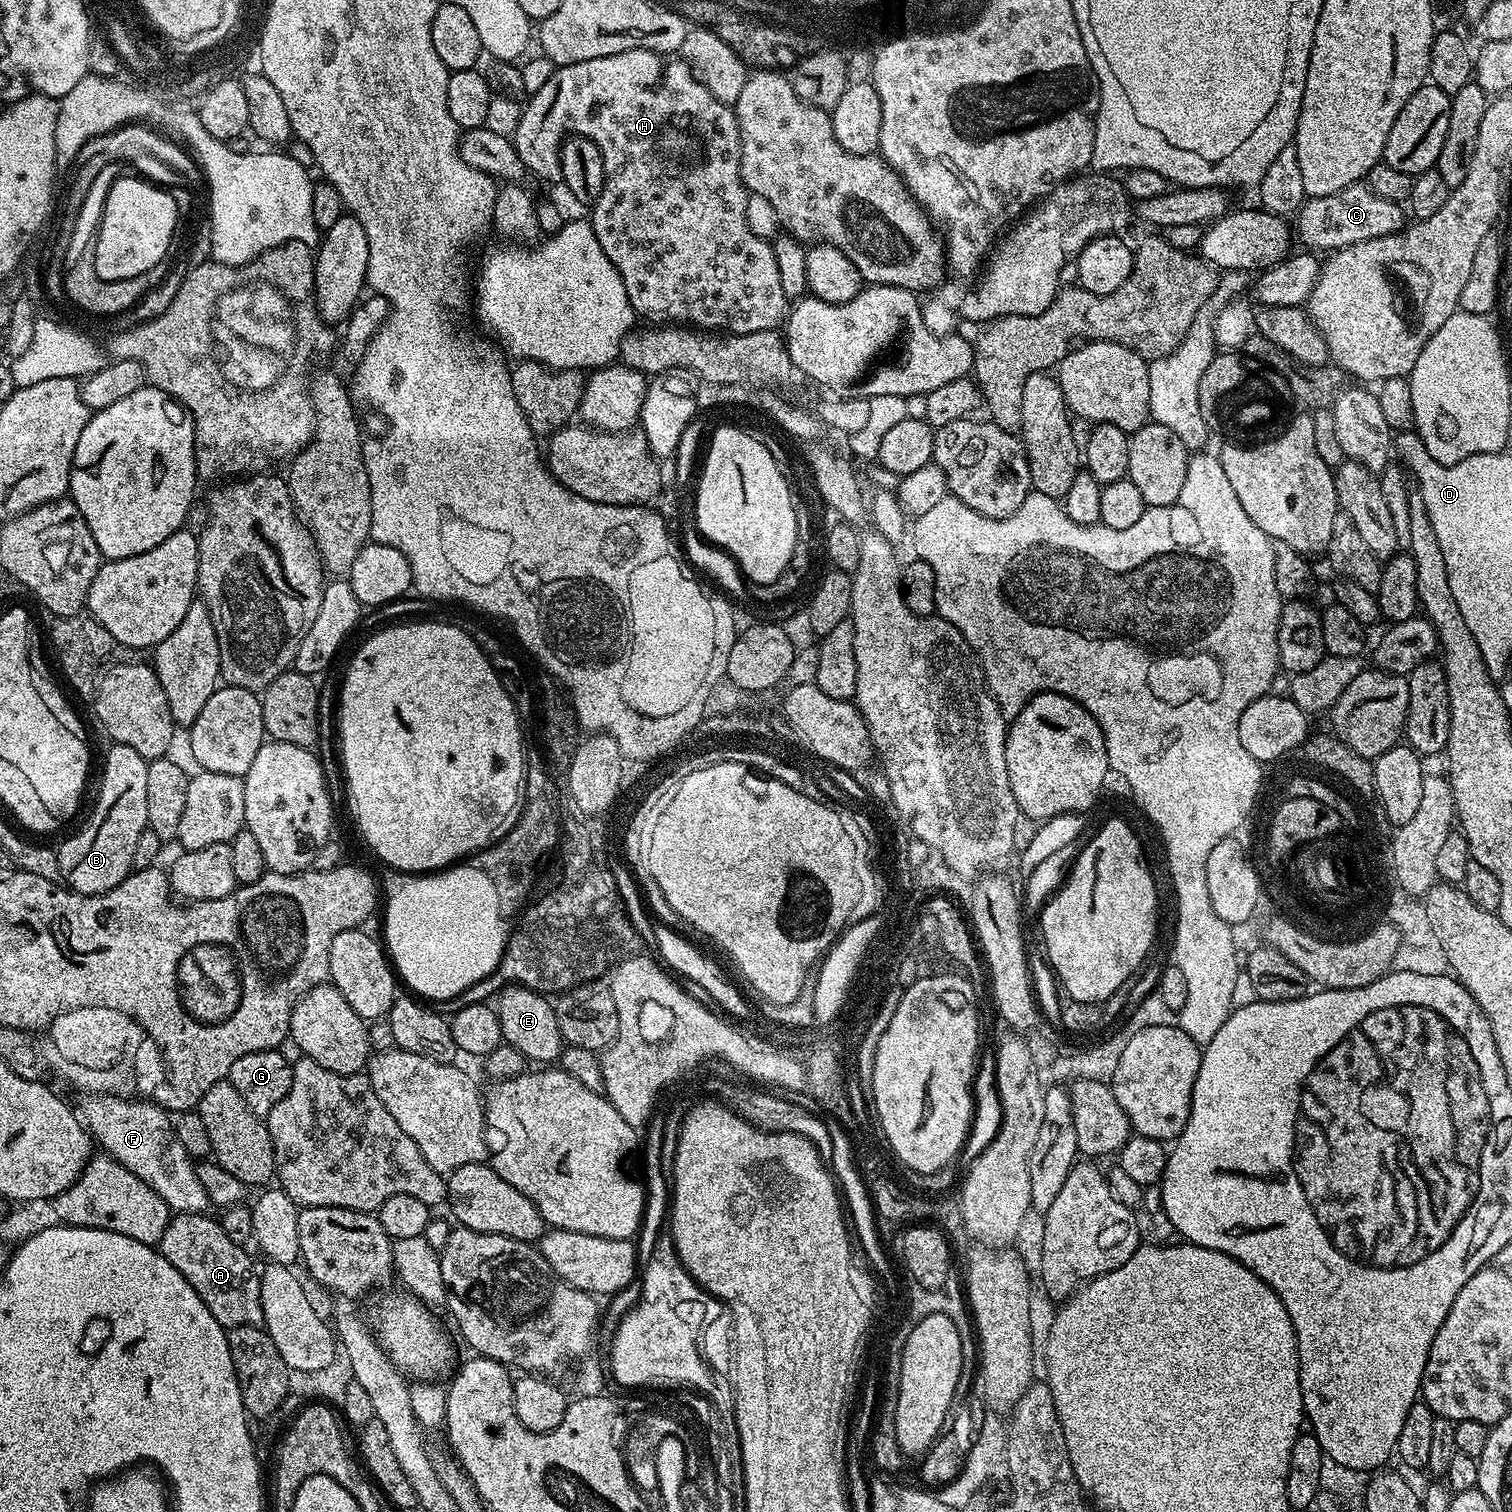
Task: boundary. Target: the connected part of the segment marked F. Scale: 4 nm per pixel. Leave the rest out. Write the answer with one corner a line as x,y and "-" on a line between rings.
92,1094
87,1099
88,1101
84,1104
84,1112
82,1111
82,1123
88,1129
93,1141
99,1147
100,1144
104,1147
101,1149
107,1155
126,1166
142,1182
146,1182
146,1186
150,1186
150,1190
154,1190
154,1194
158,1194
158,1198
162,1198
168,1203
169,1209
173,1213
207,1213
209,1211
208,1195
202,1182
198,1182
193,1157
189,1156
188,1151
182,1146
182,1142
178,1142
173,1117
161,1105
151,1103
147,1099
144,1099
145,1101
122,1100
124,1098
118,1094

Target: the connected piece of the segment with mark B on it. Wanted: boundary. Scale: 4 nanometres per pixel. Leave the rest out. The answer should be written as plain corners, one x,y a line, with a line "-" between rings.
113,743
108,757
104,760
104,773
100,776
100,793
96,796
96,805
88,816
88,821
73,834
69,840
58,844
56,857
60,867
60,880
71,891
83,896
97,896
106,894
106,890
114,890
127,876
132,875
134,869
134,850
138,850
138,838
148,828
148,815
146,814
146,770
149,761
138,754
138,750
125,744

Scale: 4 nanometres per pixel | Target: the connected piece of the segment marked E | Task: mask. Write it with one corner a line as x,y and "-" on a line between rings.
510,984
500,989
494,1000
494,1007
498,1014
498,1022
502,1026
502,1040
509,1044
516,1052
521,1052
528,1060
533,1060
533,1065
548,1066
559,1061
560,1053
565,1047
564,1036
558,1026
556,1005
547,995
534,991
533,988
524,988
520,984

